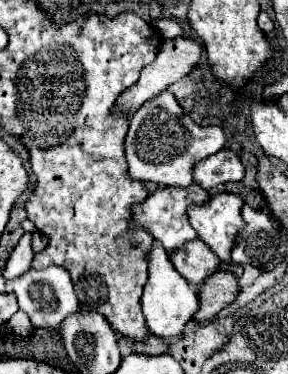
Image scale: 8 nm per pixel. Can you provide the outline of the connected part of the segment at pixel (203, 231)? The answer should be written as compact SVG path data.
M220 193L206 205L188 207L190 225L224 263L232 263L232 245L240 229L244 229L242 205L244 201L240 195Z

